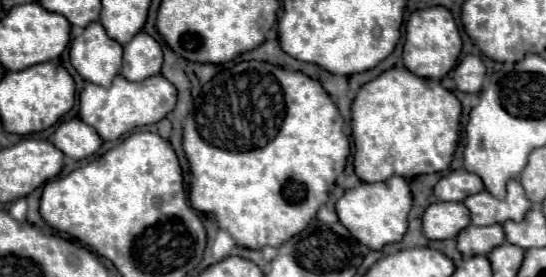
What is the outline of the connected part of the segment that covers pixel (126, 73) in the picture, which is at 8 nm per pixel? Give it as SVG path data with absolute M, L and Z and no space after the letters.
M141 31L139 35L135 35L135 39L131 39L125 45L121 75L129 81L143 81L149 79L151 75L157 75L161 71L161 65L163 65L161 45L151 35Z

